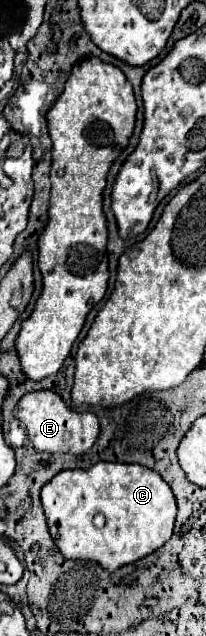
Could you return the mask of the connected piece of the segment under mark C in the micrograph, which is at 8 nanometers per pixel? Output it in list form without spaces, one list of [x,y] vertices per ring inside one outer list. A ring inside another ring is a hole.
[[[99,462],[85,470],[61,470],[43,486],[41,504],[59,552],[73,560],[99,562],[105,570],[117,570],[161,548],[173,534],[177,514],[171,488],[139,464]],[[95,514],[105,516],[103,528],[93,524]]]

